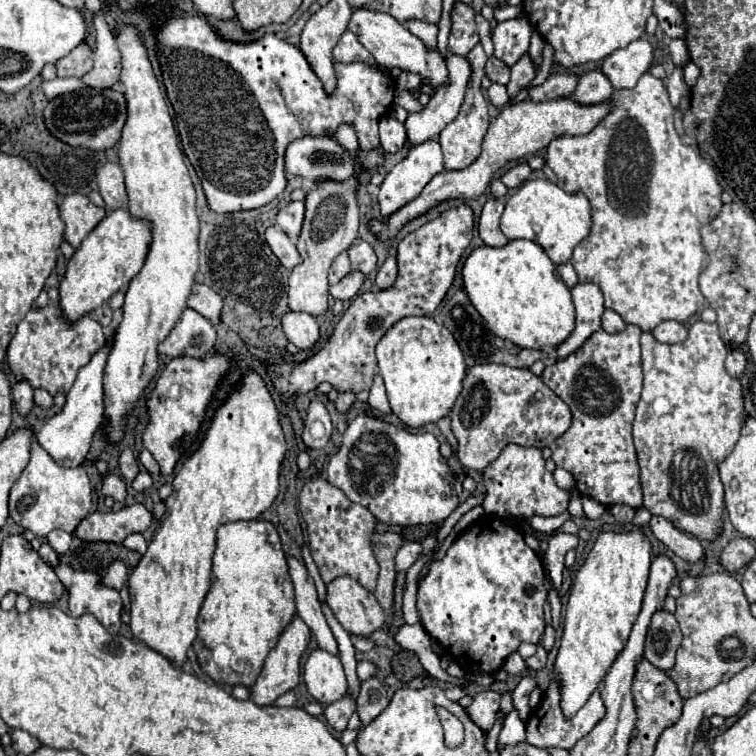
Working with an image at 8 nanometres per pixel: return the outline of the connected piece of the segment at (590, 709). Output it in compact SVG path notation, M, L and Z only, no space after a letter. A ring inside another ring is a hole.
M551 682L551 686L547 688L547 692L543 694L541 704L527 718L527 742L533 744L533 746L539 746L539 748L559 746L559 748L571 750L577 740L581 740L585 734L589 734L589 730L593 730L593 726L603 718L603 714L605 714L605 706L601 702L599 690L595 690L591 694L591 698L587 700L587 704L573 718L567 720L563 716L561 708L559 708L559 684L557 682Z

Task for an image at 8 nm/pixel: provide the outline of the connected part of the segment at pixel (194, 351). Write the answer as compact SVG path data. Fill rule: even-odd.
M185 308L177 326L159 344L159 354L165 354L169 358L175 356L203 358L213 350L215 338L217 334L213 324L207 318L203 318L197 310Z

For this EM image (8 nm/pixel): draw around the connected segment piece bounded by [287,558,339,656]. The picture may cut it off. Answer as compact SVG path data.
M287 558L289 562L289 574L295 586L295 600L297 600L297 614L303 618L303 622L311 628L311 632L317 638L319 648L327 650L329 654L339 654L337 650L337 640L331 632L331 628L325 622L325 616L321 612L319 600L317 600L317 590L315 584L311 580L311 576L307 574L307 568L303 562L295 560L295 558Z

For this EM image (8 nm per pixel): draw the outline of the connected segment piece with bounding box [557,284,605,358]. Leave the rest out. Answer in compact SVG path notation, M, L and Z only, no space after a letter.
M577 284L571 288L571 298L575 304L575 328L571 336L557 346L559 358L569 356L577 348L583 346L583 342L601 328L601 316L603 316L603 294L601 288L595 284Z

